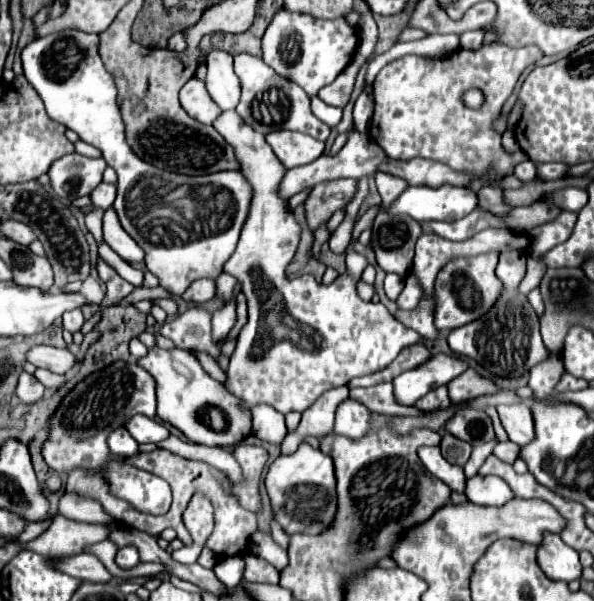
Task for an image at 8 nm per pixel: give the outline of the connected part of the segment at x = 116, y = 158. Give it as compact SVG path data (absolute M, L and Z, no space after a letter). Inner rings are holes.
M65 29L59 33L51 33L45 37L37 37L23 51L23 71L27 81L35 87L39 97L45 103L45 109L51 119L63 123L67 129L75 131L79 139L97 147L103 153L103 159L109 167L115 169L119 177L119 189L115 199L115 211L121 221L121 227L143 247L145 265L151 273L159 277L159 285L167 287L175 295L183 295L185 289L201 277L217 277L223 269L223 263L235 251L239 233L243 223L247 221L253 189L241 171L221 171L205 177L185 177L185 175L169 175L159 169L151 169L155 165L143 161L129 147L125 137L125 123L121 119L119 103L117 103L117 85L115 79L105 69L99 57L99 35ZM219 225L219 231L211 229Z

